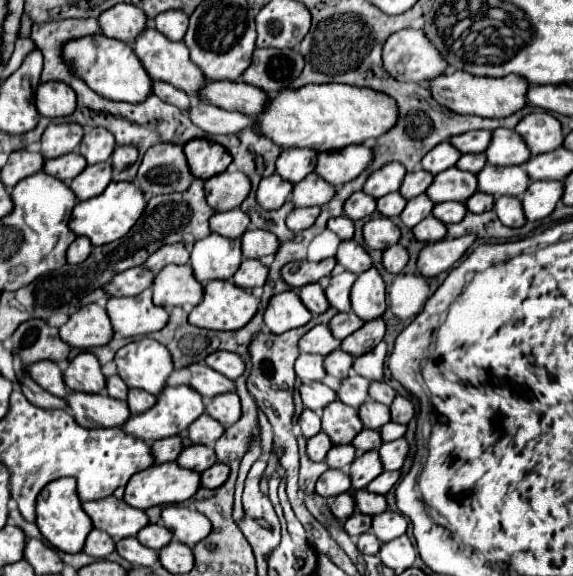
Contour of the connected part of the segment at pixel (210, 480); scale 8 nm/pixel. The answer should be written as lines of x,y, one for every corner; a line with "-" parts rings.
222,463
212,465
210,469
206,469
206,471
202,473
202,487
208,487
208,489
220,487
220,485
228,479
228,473
230,473
228,465
222,465

